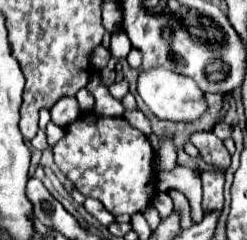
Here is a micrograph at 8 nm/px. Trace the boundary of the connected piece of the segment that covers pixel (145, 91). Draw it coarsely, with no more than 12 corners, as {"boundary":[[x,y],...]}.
{"boundary":[[139,70],[137,94],[163,120],[195,120],[203,92],[181,74]]}

